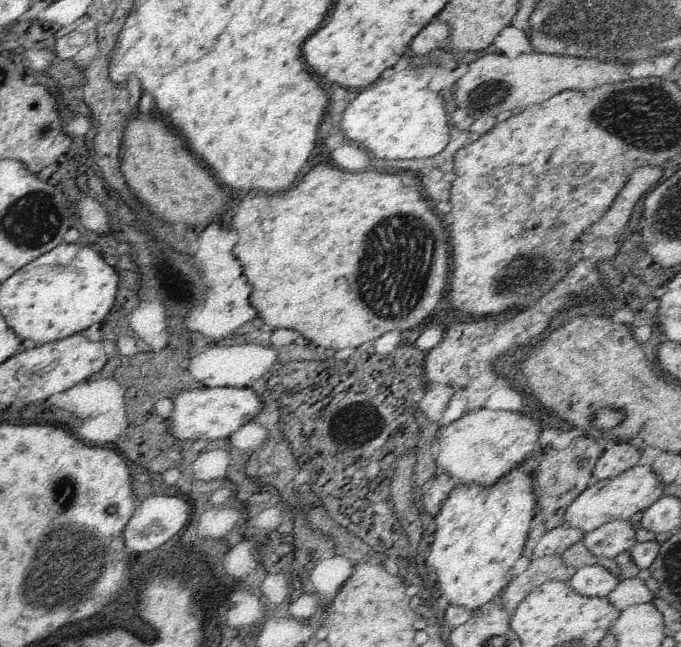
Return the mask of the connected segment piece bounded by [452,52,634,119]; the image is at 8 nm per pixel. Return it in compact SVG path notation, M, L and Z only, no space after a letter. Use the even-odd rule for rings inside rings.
M501 52L487 54L471 62L468 72L453 83L454 104L468 116L479 119L497 116L504 110L512 112L516 108L526 108L534 102L544 102L565 90L588 92L596 86L624 80L626 68L634 62L618 60L616 64L598 58L556 56L544 52L527 53L517 58L508 58Z

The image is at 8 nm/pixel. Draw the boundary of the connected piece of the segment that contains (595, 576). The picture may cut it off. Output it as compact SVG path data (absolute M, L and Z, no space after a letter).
M599 564L584 565L568 581L570 588L582 596L604 598L616 588L618 577Z

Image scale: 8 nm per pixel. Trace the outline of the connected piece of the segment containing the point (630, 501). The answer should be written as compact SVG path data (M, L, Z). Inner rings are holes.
M636 465L614 477L600 480L586 487L584 492L566 508L565 522L589 533L609 522L629 520L634 514L650 508L663 495L664 487L665 484L650 466Z

